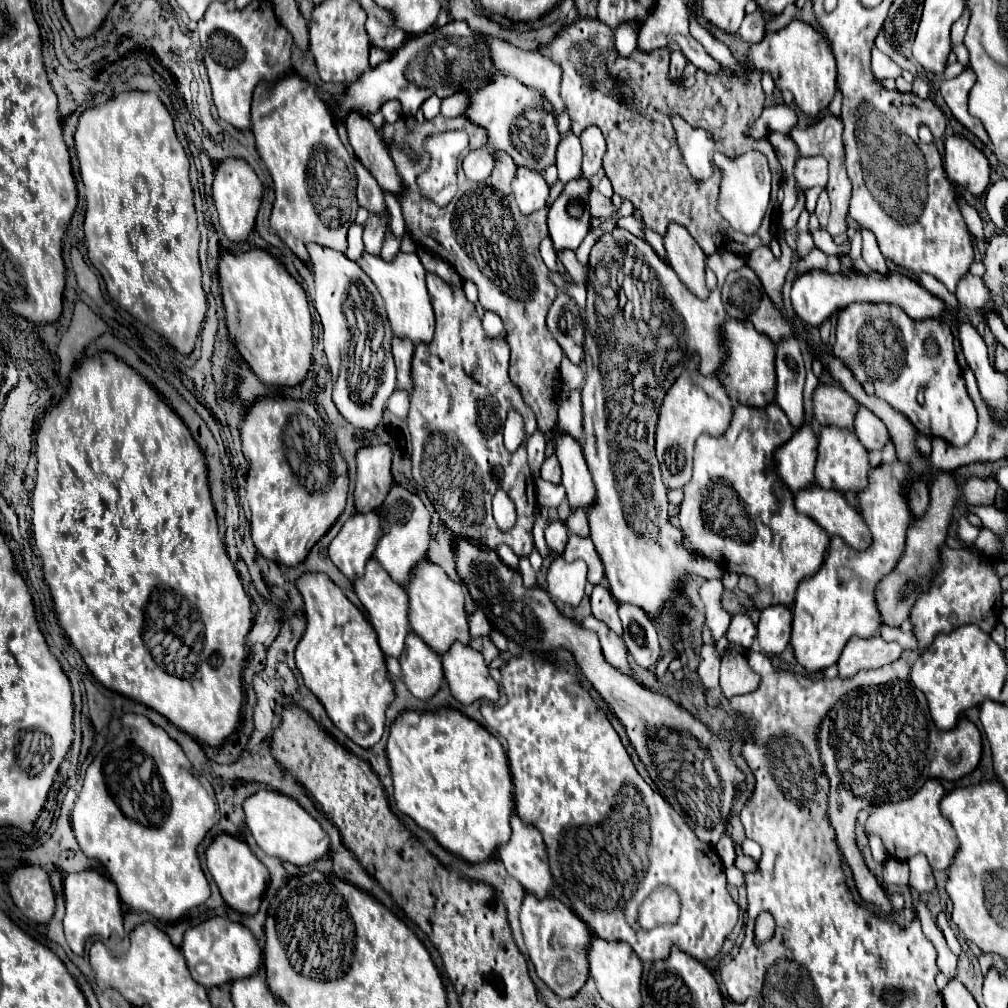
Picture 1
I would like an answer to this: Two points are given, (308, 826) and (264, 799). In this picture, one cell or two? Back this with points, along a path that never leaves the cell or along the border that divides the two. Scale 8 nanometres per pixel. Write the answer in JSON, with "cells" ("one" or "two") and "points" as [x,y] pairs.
{"cells":"one","points":[[283,821]]}

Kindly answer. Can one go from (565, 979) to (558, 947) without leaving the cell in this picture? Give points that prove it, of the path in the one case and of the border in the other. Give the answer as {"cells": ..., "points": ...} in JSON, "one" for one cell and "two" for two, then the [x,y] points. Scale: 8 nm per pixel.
{"cells":"one","points":[[561,963]]}

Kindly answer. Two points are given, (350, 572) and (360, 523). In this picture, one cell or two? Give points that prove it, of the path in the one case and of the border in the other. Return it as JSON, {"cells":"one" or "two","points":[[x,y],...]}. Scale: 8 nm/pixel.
{"cells":"one","points":[[345,560]]}

